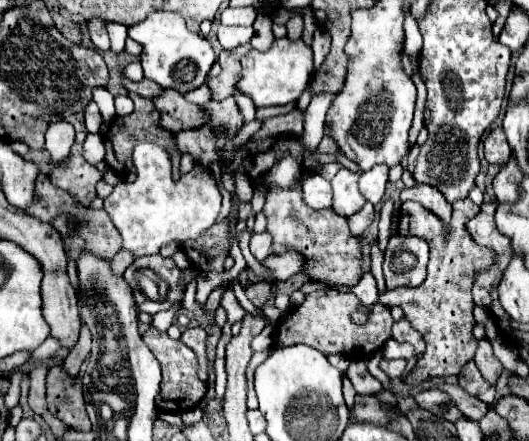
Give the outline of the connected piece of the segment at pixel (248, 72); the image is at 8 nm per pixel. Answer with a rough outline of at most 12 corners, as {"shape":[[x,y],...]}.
{"shape":[[288,38],[240,62],[236,92],[256,108],[296,102],[312,50]]}

